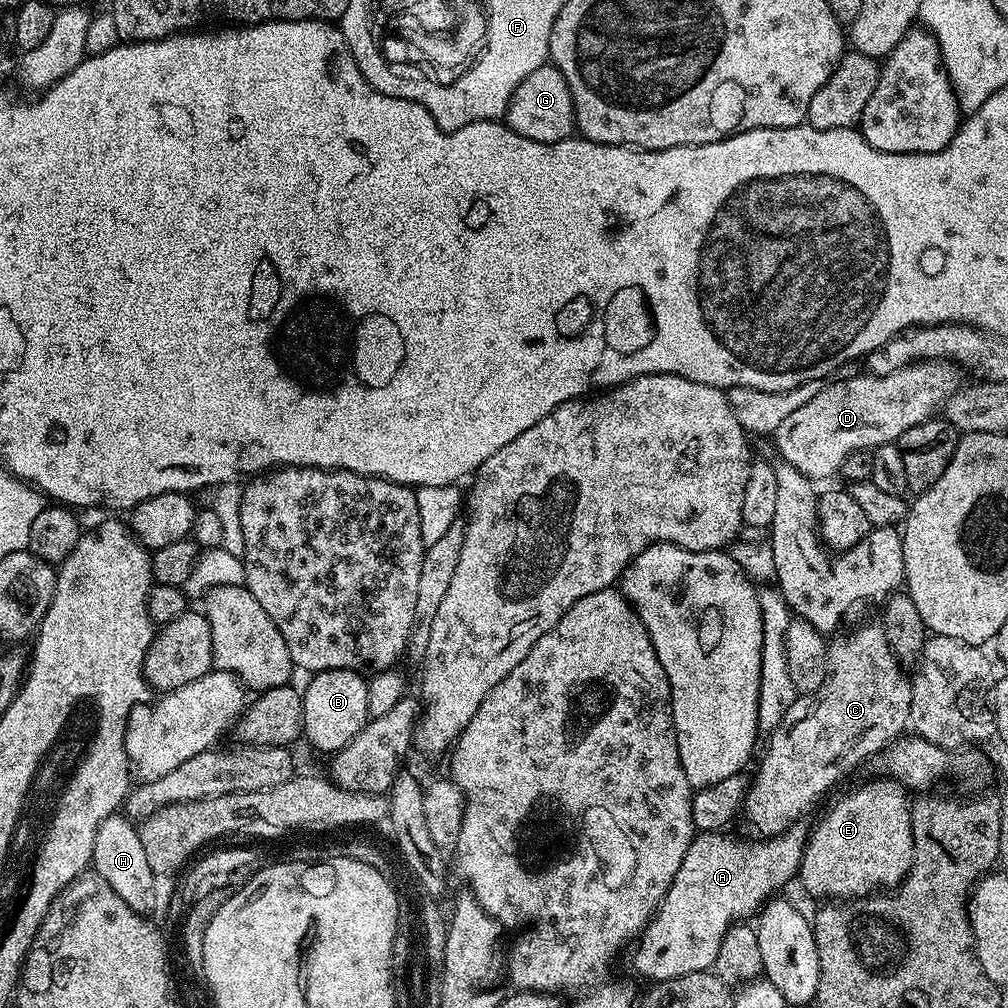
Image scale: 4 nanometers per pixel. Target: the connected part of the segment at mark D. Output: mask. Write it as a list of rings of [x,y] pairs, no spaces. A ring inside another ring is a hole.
[[[921,360],[902,370],[894,370],[894,374],[863,375],[853,374],[847,380],[833,379],[825,383],[823,390],[815,398],[810,398],[806,406],[794,410],[794,414],[790,414],[790,418],[786,418],[786,422],[782,422],[782,426],[778,426],[774,434],[779,459],[790,462],[794,470],[798,470],[813,482],[821,482],[820,480],[826,479],[827,476],[835,477],[846,454],[899,441],[901,434],[910,430],[910,426],[918,426],[923,420],[933,419],[943,409],[944,403],[962,387],[961,369],[950,360]]]

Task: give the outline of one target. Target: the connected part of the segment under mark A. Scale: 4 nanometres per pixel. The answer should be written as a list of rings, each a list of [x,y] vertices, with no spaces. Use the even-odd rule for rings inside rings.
[[[797,822],[775,836],[757,839],[757,844],[743,844],[724,836],[728,834],[723,831],[693,835],[670,890],[666,890],[656,913],[631,949],[633,970],[648,982],[709,971],[732,924],[755,917],[779,893],[776,891],[799,873],[809,834],[804,826]]]

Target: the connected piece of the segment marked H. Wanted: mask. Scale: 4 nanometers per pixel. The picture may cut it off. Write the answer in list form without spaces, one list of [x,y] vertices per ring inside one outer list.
[[[124,814],[107,816],[98,826],[98,834],[94,838],[91,867],[95,875],[100,876],[130,906],[130,910],[149,909],[151,884],[158,879],[157,873],[150,870],[150,862],[146,859],[146,850],[142,847],[142,838],[137,825]]]

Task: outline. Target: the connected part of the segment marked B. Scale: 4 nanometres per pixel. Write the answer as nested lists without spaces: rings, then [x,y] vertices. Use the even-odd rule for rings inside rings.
[[[349,668],[317,672],[308,685],[303,685],[302,714],[304,715],[303,735],[320,752],[335,754],[356,737],[369,722],[368,681],[361,673]]]

